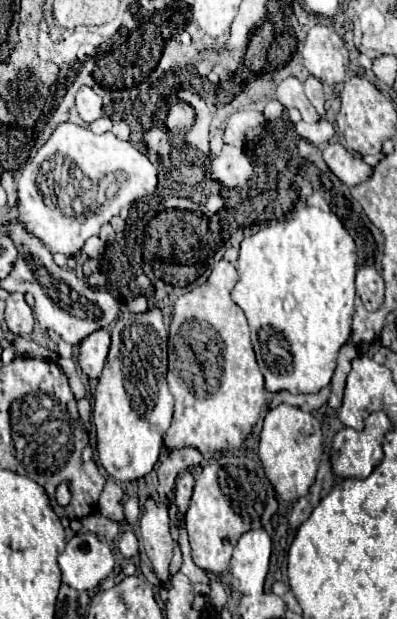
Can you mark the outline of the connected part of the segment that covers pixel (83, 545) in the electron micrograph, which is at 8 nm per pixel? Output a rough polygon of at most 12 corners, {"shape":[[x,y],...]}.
{"shape":[[77,533],[59,555],[63,583],[93,591],[113,571],[111,549]]}

